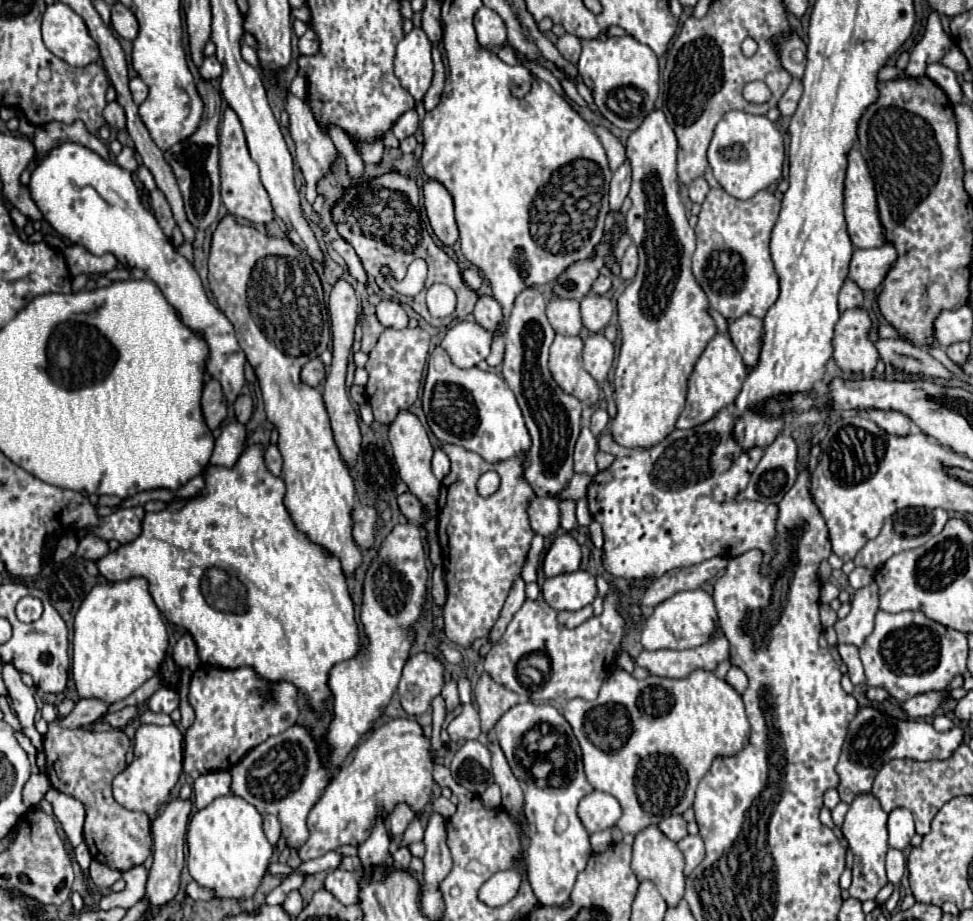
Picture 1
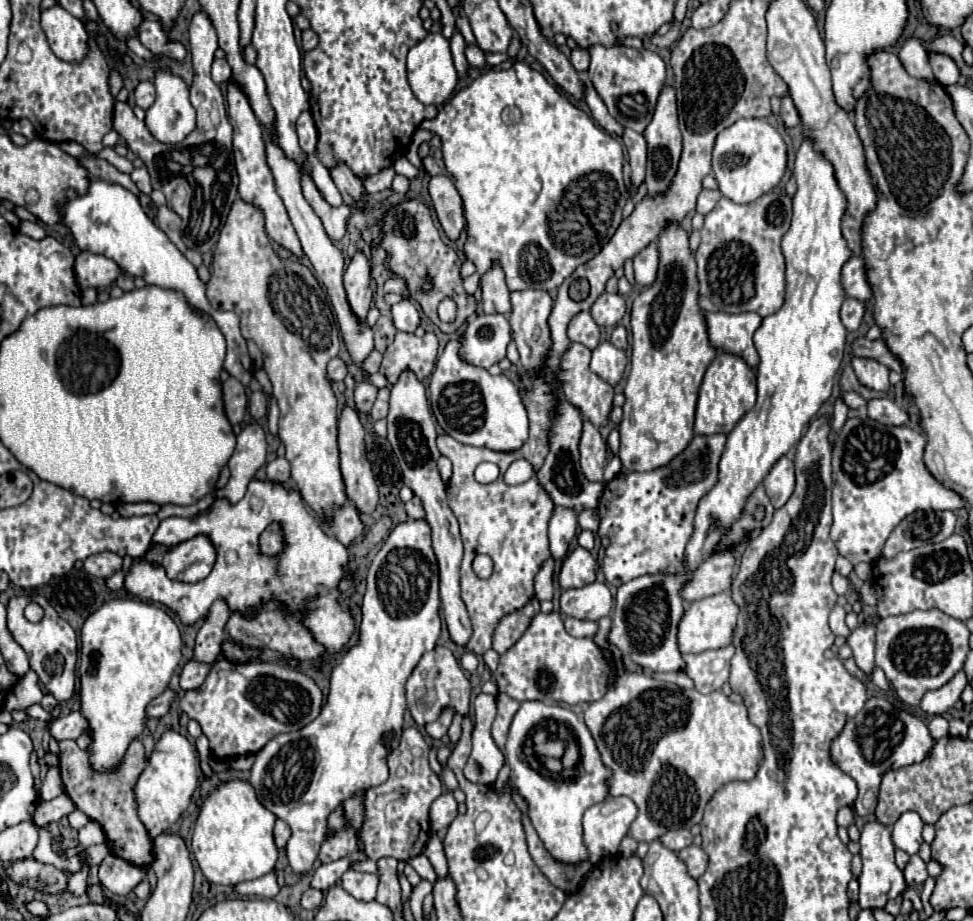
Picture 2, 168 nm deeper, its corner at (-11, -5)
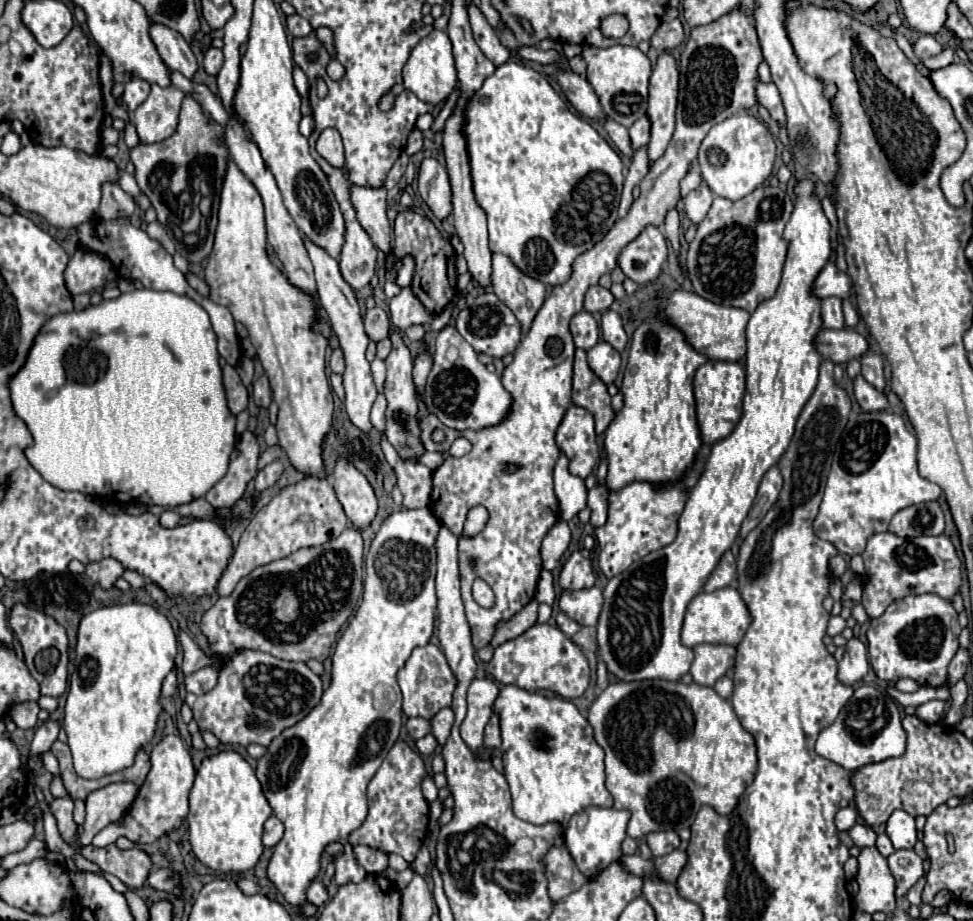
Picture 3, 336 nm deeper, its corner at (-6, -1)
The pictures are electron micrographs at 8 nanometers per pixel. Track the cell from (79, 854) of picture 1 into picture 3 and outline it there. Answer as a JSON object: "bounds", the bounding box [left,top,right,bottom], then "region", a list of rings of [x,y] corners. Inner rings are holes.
{"bounds":[93,734,195,848],"region":[[[175,734],[165,736],[153,748],[151,772],[147,774],[147,780],[139,788],[139,794],[135,796],[135,800],[133,800],[131,808],[127,810],[127,814],[123,816],[121,824],[109,824],[101,832],[97,832],[93,838],[93,846],[99,846],[99,848],[109,846],[119,836],[125,836],[135,844],[147,844],[147,842],[155,842],[159,836],[163,836],[171,830],[177,830],[189,812],[187,796],[189,796],[189,788],[193,786],[193,778],[195,778],[195,768],[193,768],[191,756],[189,756],[187,748],[183,746],[181,738]]]}

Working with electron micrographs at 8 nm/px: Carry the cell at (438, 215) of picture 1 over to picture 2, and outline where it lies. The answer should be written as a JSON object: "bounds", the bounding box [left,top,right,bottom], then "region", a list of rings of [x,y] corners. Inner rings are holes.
{"bounds":[428,176,464,240],"region":[[[432,176],[428,190],[446,236],[450,240],[458,240],[460,232],[464,230],[464,210],[454,182],[448,176]]]}

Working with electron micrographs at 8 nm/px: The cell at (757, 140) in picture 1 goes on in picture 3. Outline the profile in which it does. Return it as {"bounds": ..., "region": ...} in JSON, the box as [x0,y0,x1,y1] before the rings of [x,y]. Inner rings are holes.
{"bounds":[699,114,775,200],"region":[[[733,114],[731,118],[715,124],[703,138],[699,148],[699,166],[703,182],[721,198],[741,200],[761,186],[775,162],[775,142],[767,126],[751,114]]]}

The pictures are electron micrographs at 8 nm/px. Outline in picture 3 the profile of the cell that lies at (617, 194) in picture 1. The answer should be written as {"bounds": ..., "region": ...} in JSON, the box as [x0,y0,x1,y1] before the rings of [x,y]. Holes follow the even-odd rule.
{"bounds":[629,116,651,150],"region":[[[641,116],[631,128],[629,128],[629,136],[633,142],[633,150],[639,150],[641,146],[645,146],[649,142],[651,136],[651,122],[647,116]]]}

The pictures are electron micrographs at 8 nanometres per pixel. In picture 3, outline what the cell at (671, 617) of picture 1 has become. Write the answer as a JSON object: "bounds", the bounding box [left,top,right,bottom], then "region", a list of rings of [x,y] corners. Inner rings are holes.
{"bounds":[681,586,751,648],"region":[[[729,586],[715,592],[699,592],[687,606],[687,614],[681,630],[681,642],[689,648],[703,642],[737,646],[743,640],[749,624],[751,624],[751,614],[737,588]]]}

